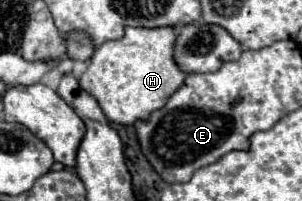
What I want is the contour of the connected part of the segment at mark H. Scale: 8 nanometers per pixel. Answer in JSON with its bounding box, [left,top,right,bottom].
[80,26,186,126]

